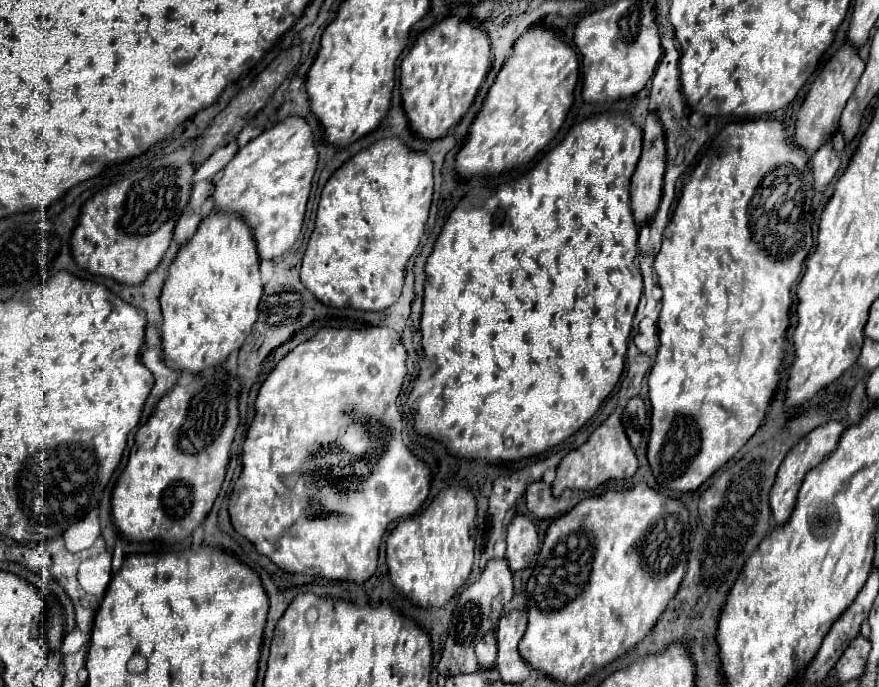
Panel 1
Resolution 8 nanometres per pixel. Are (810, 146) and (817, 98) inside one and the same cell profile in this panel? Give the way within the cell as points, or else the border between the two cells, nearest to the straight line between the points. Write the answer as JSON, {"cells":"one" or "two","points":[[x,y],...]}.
{"cells":"one","points":[[804,140]]}

